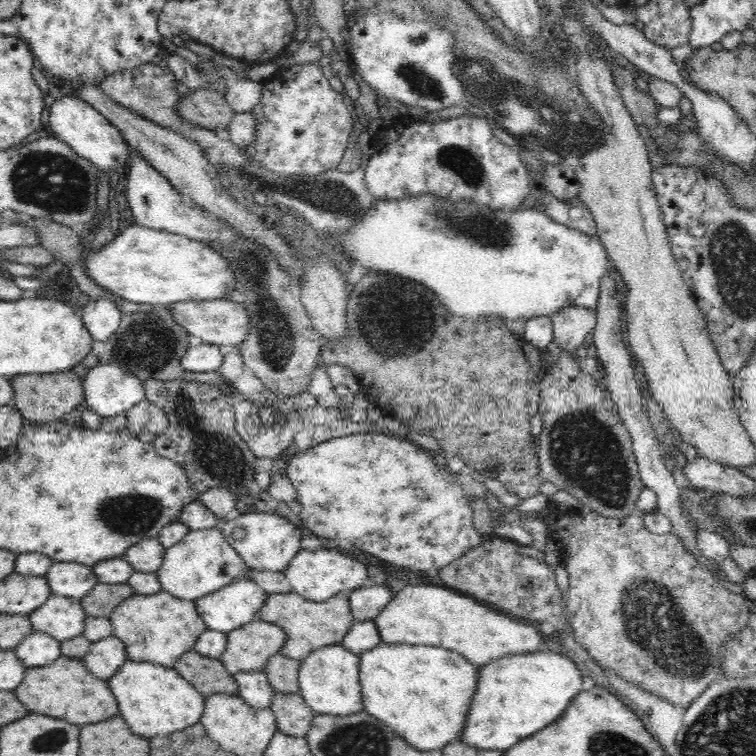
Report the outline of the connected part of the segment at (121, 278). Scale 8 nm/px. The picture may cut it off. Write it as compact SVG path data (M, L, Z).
M138 224L130 225L122 235L114 237L97 251L92 251L85 258L85 272L90 280L124 300L155 306L189 300L222 299L232 290L235 283L234 273L228 261L204 242Z

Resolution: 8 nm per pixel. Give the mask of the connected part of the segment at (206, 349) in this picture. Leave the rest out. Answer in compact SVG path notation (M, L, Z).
M196 341L188 348L188 352L182 359L182 366L186 372L218 372L220 366L224 364L225 350L226 348L218 345L208 345Z

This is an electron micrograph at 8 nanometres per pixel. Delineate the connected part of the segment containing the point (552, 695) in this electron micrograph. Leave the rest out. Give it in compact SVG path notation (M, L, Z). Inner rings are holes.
M534 651L504 656L500 660L479 665L480 678L462 740L484 750L506 750L540 728L546 728L563 714L571 700L582 691L582 664L587 663L572 662L554 652L544 654Z

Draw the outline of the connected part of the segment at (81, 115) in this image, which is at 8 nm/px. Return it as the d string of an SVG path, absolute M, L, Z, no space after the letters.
M72 94L54 100L50 106L49 125L58 136L58 141L68 144L76 154L90 160L99 169L122 166L131 152L120 131L114 128L105 116Z

